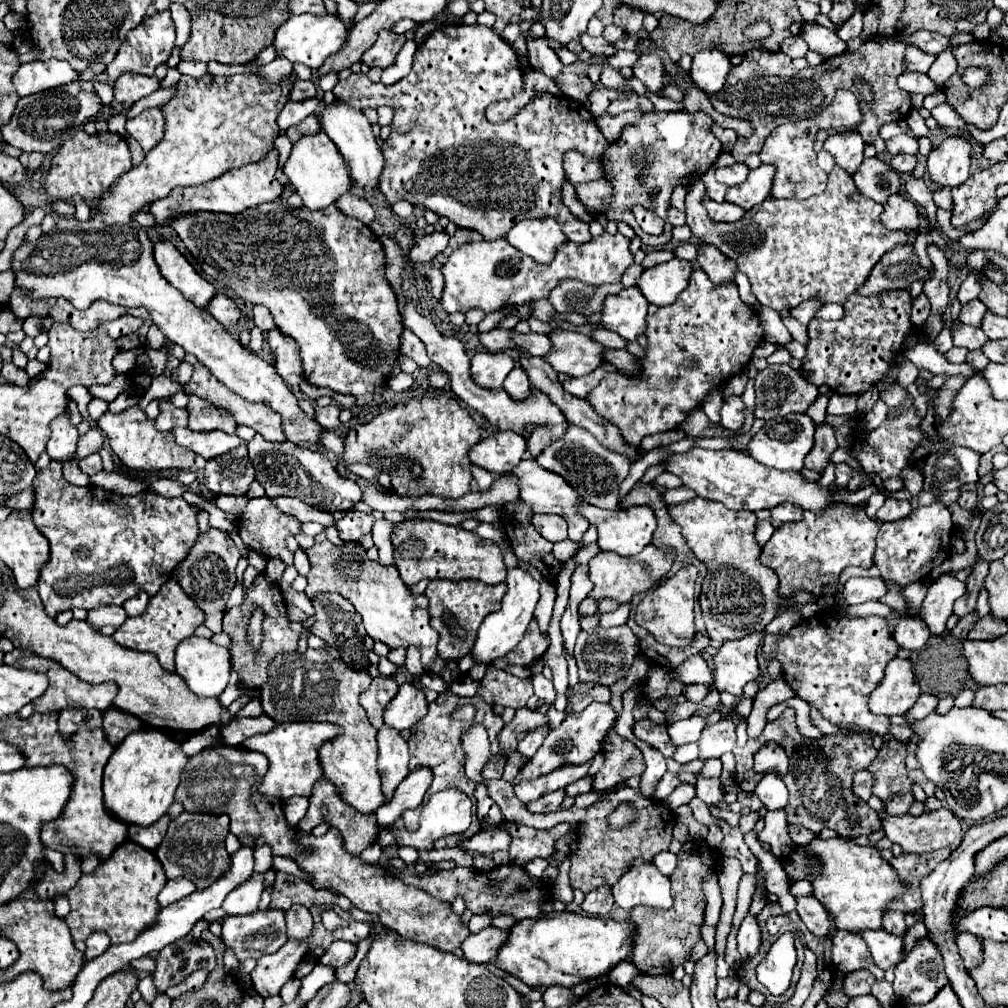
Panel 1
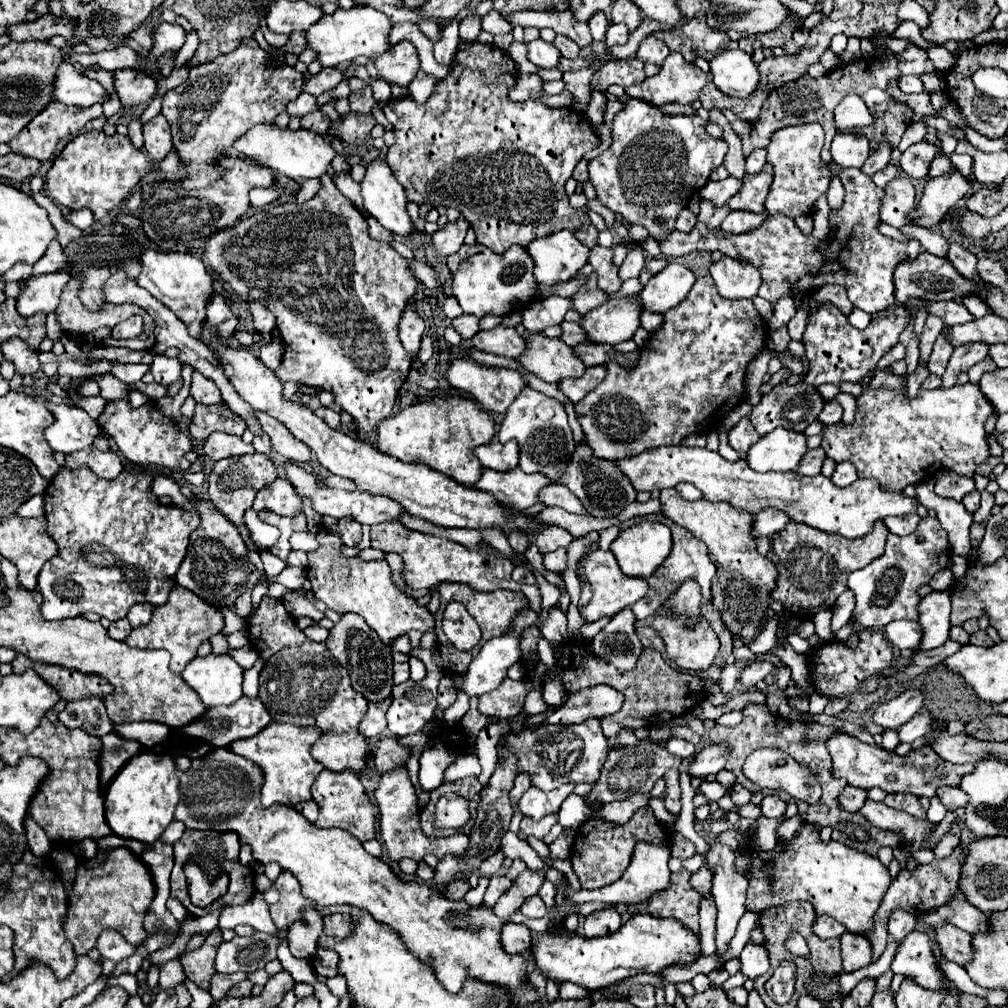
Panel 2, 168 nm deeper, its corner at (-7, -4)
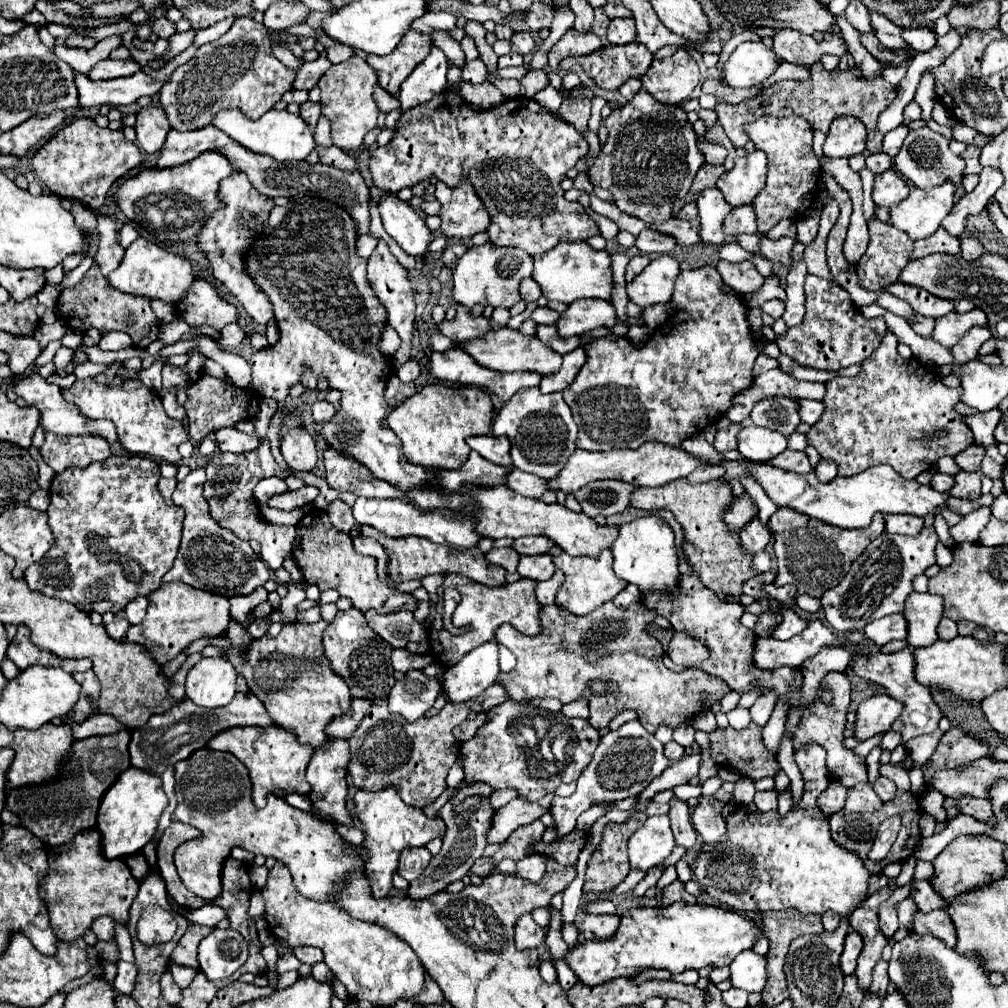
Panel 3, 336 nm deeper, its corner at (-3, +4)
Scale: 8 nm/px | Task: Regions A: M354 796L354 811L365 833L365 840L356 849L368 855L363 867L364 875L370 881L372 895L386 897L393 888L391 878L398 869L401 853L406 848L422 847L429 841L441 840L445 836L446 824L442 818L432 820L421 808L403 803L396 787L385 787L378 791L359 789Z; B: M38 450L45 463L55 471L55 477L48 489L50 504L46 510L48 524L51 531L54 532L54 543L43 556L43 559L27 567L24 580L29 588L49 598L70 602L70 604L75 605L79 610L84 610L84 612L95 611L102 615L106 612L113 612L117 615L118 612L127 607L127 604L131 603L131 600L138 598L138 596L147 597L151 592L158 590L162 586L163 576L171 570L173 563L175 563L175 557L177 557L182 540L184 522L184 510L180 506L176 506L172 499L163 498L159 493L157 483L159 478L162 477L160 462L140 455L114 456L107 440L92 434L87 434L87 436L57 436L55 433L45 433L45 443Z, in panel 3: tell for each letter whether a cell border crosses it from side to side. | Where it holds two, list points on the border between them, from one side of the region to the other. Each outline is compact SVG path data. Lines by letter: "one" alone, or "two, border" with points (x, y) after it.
A: one
B: two, border (111, 454), (106, 460), (94, 461), (86, 467), (72, 466), (55, 473)

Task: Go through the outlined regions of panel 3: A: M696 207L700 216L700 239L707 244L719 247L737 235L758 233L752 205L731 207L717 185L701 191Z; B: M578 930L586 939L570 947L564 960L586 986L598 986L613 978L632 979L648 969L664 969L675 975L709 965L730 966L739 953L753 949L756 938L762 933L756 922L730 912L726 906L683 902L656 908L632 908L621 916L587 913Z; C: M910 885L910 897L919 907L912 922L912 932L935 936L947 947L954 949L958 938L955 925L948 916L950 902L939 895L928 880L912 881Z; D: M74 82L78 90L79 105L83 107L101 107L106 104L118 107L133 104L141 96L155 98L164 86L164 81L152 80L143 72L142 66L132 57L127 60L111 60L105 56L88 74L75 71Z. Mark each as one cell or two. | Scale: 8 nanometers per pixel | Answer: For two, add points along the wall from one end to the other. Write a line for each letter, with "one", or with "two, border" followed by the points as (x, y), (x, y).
A: two, border (732, 207), (721, 224), (721, 231), (728, 238)
B: two, border (620, 916), (618, 926), (610, 938), (585, 939)
C: two, border (919, 911), (927, 912), (939, 908), (947, 911)
D: two, border (141, 71), (136, 71), (126, 77), (109, 79), (93, 79), (87, 75)

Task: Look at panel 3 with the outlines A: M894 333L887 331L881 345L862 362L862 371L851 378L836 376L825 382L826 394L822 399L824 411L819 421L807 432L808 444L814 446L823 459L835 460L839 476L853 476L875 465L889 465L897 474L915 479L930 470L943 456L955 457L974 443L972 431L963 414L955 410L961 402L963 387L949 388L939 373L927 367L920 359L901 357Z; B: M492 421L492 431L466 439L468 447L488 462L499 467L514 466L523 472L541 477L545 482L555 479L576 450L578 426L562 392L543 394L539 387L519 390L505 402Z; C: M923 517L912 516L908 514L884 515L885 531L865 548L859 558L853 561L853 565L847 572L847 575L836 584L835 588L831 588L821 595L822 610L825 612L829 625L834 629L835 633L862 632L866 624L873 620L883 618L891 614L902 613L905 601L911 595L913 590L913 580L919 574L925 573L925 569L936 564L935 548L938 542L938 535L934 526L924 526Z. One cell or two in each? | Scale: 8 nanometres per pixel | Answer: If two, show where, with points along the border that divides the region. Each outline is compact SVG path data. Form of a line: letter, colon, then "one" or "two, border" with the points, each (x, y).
A: one
B: two, border (490, 432), (494, 435), (503, 435), (509, 441), (509, 454), (512, 464)
C: two, border (923, 525), (915, 535), (891, 534), (885, 531)

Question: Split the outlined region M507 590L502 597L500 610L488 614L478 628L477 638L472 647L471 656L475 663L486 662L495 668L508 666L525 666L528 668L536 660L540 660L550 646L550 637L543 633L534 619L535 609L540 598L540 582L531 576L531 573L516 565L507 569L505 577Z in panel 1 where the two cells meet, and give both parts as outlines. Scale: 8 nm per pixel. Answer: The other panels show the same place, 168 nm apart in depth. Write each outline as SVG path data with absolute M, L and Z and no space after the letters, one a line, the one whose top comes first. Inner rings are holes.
M519 564L507 569L505 584L507 590L502 597L500 610L488 614L478 628L477 638L471 651L475 663L486 662L491 665L492 661L508 654L522 640L530 621L534 619L540 598L540 582L537 582L535 577Z
M530 621L526 632L518 643L508 654L492 661L495 668L508 668L508 666L525 666L528 668L536 660L540 660L546 649L550 646L550 637L543 633L538 621Z

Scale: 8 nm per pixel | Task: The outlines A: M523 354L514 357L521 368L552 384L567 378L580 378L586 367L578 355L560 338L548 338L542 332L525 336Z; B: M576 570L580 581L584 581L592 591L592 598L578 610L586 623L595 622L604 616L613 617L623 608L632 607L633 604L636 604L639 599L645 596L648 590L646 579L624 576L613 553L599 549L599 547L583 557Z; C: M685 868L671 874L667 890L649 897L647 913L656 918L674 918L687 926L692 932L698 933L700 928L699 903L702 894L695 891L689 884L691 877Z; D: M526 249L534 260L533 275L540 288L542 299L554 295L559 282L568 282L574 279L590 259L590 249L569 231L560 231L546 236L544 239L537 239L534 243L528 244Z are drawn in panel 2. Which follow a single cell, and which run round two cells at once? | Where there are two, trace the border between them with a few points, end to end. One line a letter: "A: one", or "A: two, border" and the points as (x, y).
A: one
B: one
C: one
D: one

